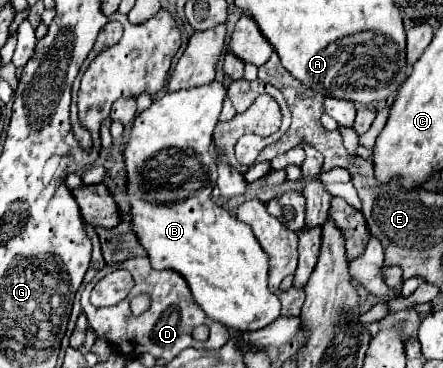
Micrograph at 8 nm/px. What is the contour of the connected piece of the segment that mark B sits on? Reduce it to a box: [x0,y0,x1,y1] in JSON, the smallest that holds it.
[122,82,280,332]

